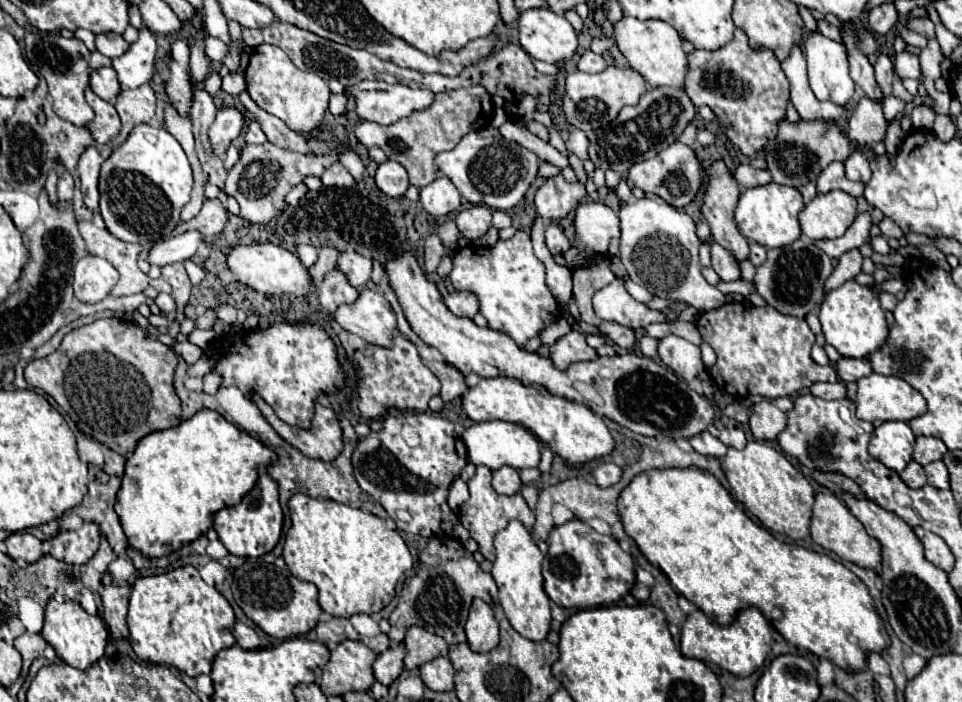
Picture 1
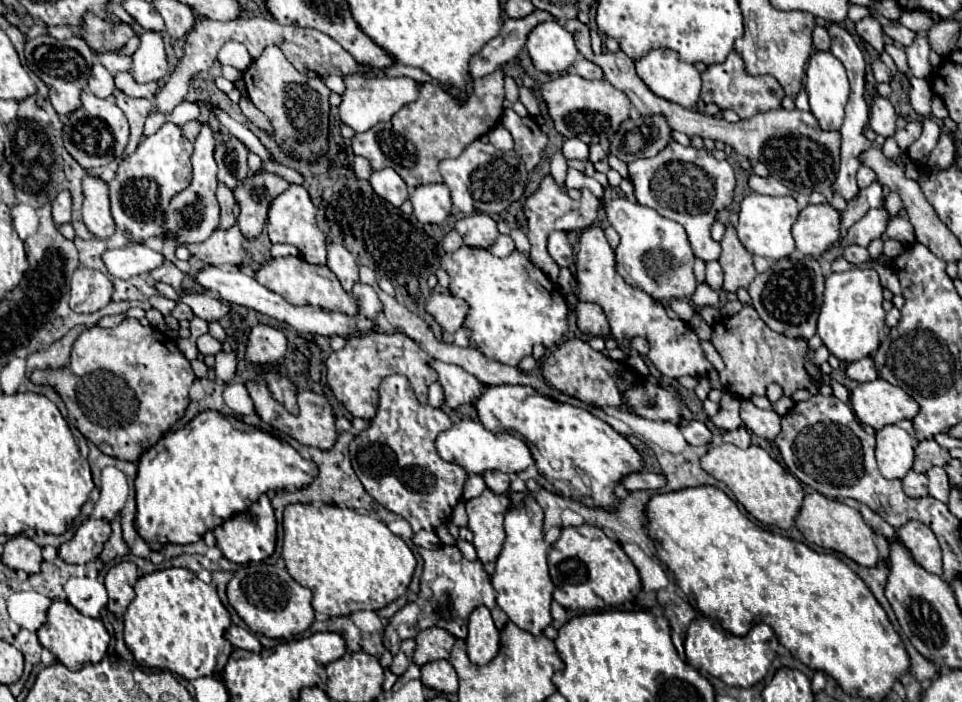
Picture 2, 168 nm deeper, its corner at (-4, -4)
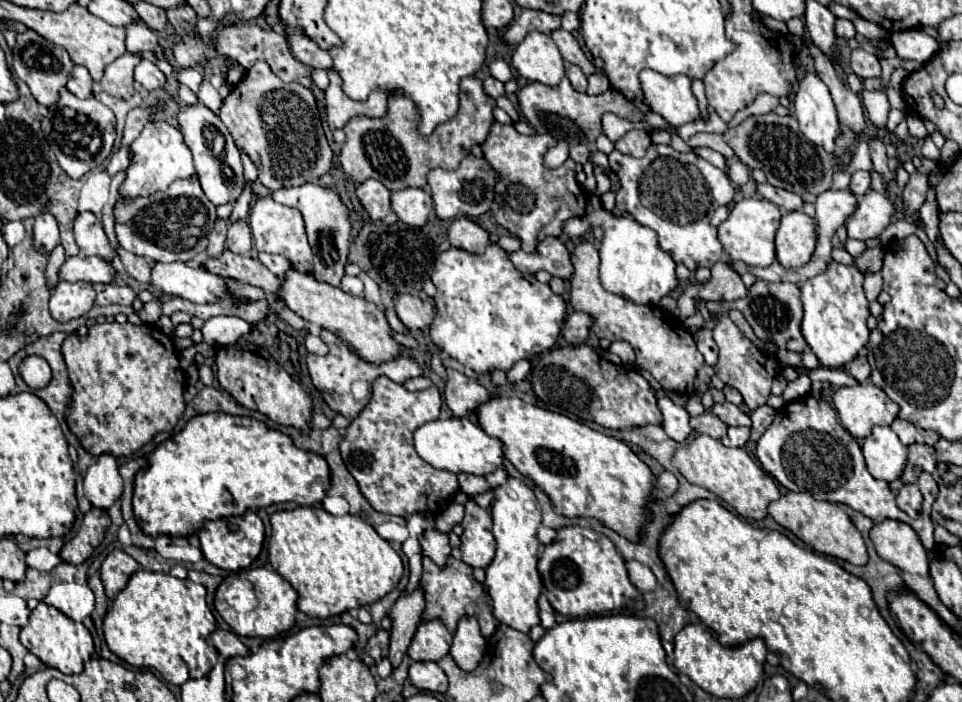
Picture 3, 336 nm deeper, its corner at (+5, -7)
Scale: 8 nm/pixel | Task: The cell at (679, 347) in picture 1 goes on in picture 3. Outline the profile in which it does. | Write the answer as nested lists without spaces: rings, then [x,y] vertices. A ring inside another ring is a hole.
[[[582,241],[576,245],[574,253],[572,253],[572,265],[574,265],[574,273],[572,273],[572,279],[570,279],[570,303],[576,311],[584,311],[588,315],[594,317],[594,325],[592,325],[592,331],[602,339],[606,337],[608,341],[616,341],[616,339],[622,339],[622,341],[628,341],[632,345],[632,349],[636,351],[636,363],[646,369],[664,389],[670,389],[674,393],[680,393],[680,395],[686,395],[690,397],[694,393],[694,381],[696,381],[696,373],[698,369],[704,365],[704,357],[702,353],[696,349],[696,343],[694,343],[694,337],[690,335],[690,331],[684,327],[682,321],[678,321],[672,313],[660,309],[660,307],[650,307],[650,305],[634,305],[632,301],[624,299],[624,297],[618,297],[614,293],[608,293],[602,285],[600,285],[600,279],[598,279],[598,249],[594,243],[588,243],[588,241]]]

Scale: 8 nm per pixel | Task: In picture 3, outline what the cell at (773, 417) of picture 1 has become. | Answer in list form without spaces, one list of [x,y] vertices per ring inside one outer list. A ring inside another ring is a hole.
[[[722,403],[722,405],[714,405],[712,411],[728,425],[728,427],[752,427],[752,421],[748,417],[748,413],[744,413],[740,407],[732,405],[732,403]]]

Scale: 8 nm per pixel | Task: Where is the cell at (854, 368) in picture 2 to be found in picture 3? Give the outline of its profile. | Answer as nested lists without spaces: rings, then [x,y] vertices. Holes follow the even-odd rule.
[[[856,357],[850,365],[848,365],[848,373],[858,381],[858,383],[866,383],[870,377],[870,365],[866,361],[866,357]]]

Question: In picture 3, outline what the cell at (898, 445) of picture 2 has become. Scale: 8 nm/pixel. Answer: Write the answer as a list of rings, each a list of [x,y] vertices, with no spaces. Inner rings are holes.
[[[874,427],[872,435],[862,443],[862,453],[874,479],[892,483],[904,471],[906,447],[890,427]]]

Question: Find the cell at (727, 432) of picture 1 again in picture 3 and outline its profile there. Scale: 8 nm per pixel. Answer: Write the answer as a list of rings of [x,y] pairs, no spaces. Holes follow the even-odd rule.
[[[730,429],[728,431],[730,447],[744,447],[744,443],[748,441],[748,437],[750,437],[748,429]]]

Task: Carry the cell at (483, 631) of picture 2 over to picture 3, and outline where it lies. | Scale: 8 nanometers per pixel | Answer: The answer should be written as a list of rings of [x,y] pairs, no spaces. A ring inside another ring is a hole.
[[[462,617],[458,621],[458,629],[454,633],[454,643],[450,647],[450,655],[456,665],[464,671],[474,671],[484,655],[484,637],[480,633],[480,625],[476,617]]]

